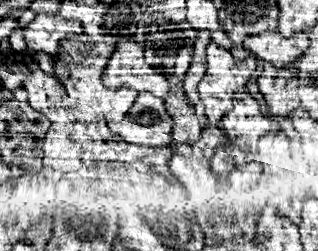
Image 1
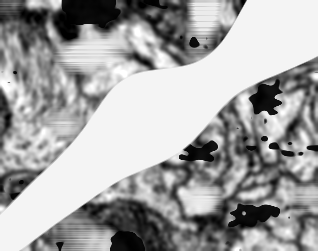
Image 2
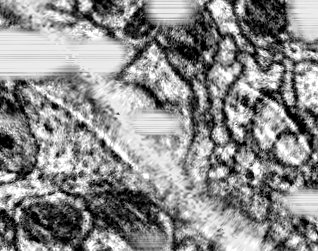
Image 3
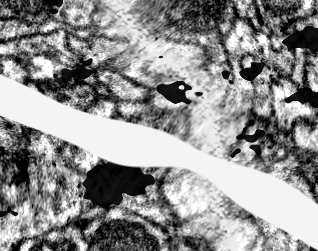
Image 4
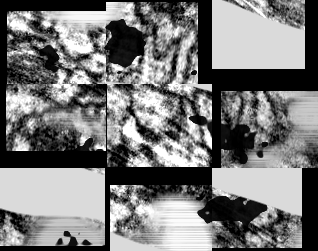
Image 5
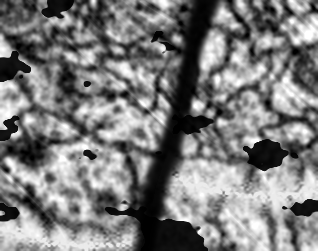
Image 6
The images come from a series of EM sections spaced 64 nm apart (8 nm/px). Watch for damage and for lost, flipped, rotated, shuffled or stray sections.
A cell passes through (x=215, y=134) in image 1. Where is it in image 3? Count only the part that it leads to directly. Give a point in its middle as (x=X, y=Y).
(x=222, y=153)

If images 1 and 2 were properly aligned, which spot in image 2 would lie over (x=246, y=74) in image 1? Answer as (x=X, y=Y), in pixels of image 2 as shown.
(x=298, y=97)

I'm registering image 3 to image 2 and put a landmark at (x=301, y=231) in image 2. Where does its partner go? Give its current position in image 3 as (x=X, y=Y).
(x=265, y=206)

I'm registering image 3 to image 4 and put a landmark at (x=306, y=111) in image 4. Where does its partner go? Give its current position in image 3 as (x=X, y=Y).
(x=288, y=129)

